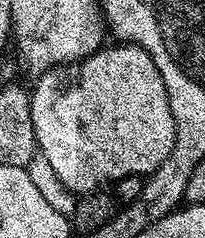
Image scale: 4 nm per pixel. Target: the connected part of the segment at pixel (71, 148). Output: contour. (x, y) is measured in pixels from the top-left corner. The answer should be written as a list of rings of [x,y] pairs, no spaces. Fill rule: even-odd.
[[[126,43],[112,44],[112,49],[108,47],[100,47],[96,53],[89,57],[84,57],[78,63],[70,65],[57,65],[48,73],[42,73],[34,82],[35,90],[30,90],[31,99],[31,118],[33,119],[33,131],[35,132],[35,143],[41,157],[47,160],[47,165],[51,168],[51,173],[74,195],[86,195],[96,192],[106,181],[116,183],[126,176],[131,175],[150,175],[157,167],[161,167],[161,163],[165,163],[165,159],[169,159],[169,155],[175,146],[175,120],[173,119],[173,111],[169,103],[169,95],[165,83],[161,79],[161,71],[157,71],[157,67],[153,63],[153,59],[141,47],[136,45],[128,45]]]

